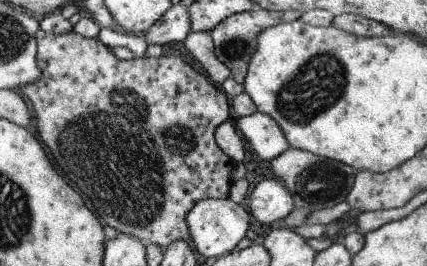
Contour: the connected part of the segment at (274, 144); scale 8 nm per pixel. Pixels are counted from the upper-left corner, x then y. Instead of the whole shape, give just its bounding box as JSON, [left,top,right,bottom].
[235,111,289,161]

